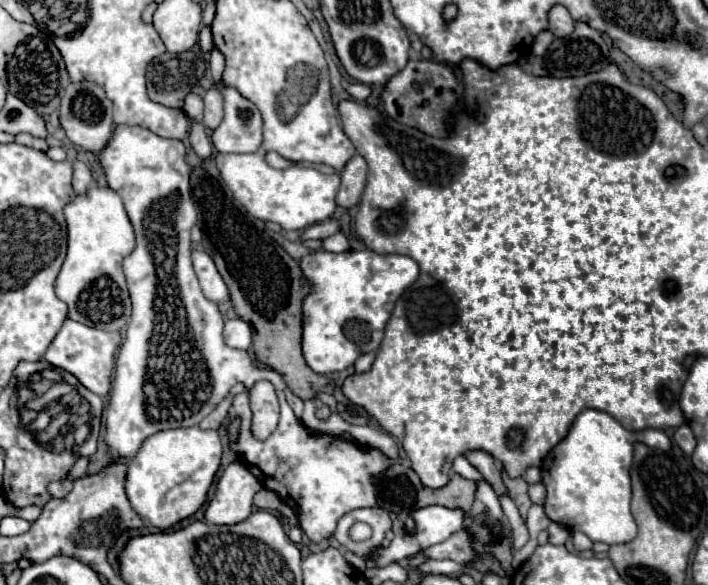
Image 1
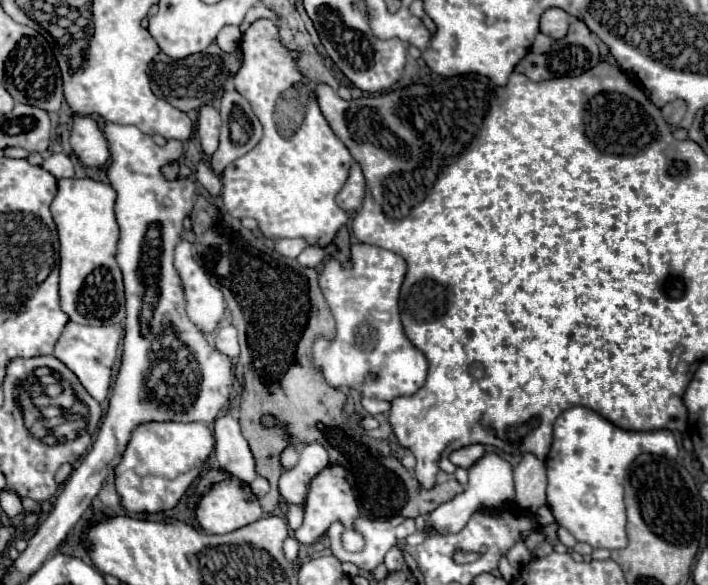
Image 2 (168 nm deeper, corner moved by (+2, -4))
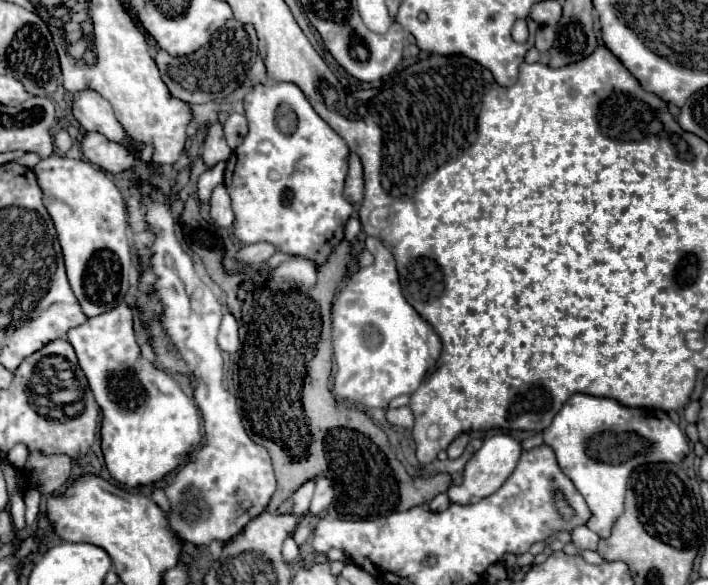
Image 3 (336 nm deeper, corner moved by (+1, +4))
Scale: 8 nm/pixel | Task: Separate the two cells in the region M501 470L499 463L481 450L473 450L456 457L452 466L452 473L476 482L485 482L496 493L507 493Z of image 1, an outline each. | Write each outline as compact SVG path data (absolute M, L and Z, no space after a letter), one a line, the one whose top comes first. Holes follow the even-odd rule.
M473 450L464 453L463 456L466 456L466 459L484 475L487 484L490 485L496 493L507 493L507 488L502 480L502 469L490 454L482 452L481 450Z
M463 455L455 458L452 466L452 473L456 473L469 480L487 483L484 475L479 472L478 469L476 469L468 459L466 459L466 456Z

